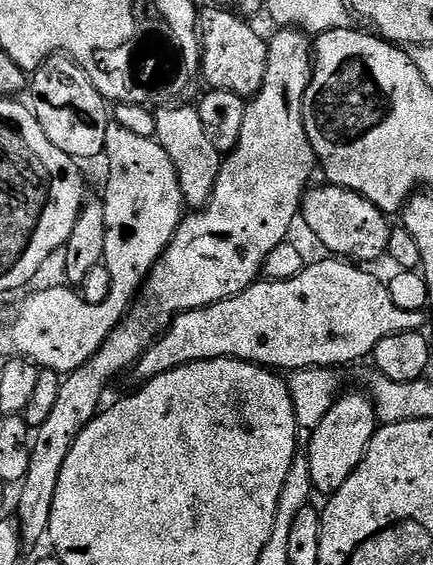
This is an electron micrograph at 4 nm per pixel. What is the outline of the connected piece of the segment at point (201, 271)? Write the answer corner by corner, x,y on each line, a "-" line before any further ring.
278,28
274,32
274,35
269,35
266,43
268,72
264,72
264,84
260,92
246,102
240,140
236,148
225,155
210,202
201,210
187,213
183,217
178,231
174,233
174,239
152,268
130,313
110,333
108,340
96,352
96,356
92,356
80,368
63,377
56,404
48,420
44,420
44,424
40,424
40,428
33,431
28,472
20,483
22,491
18,494
18,514
16,513
16,521
22,530
23,547
30,548
49,535
52,500
56,500
56,484
60,484
64,460
68,460
68,452
72,452
72,444
76,444
80,432
84,432
84,428
88,428
90,421
99,413
103,405
102,397
105,396
110,381
120,377
125,370
127,373
138,361
138,357
179,314
183,314
185,310
195,310
222,302
244,292
259,281
264,260
268,260
268,252
272,252
272,248
276,248
281,242
287,241
291,237
290,229
293,228
294,221
299,221
302,199
311,185
310,177
313,176
314,170
316,174
314,149
304,128
304,96
314,74
312,38
298,29

